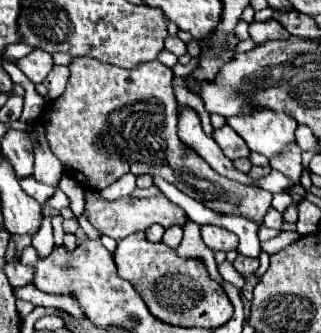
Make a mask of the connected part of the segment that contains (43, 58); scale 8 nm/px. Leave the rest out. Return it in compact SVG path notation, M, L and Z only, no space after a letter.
M34 49L26 57L18 59L18 63L32 63L32 67L38 67L38 83L42 83L46 79L46 75L50 73L50 69L54 65L52 55L46 51L40 51L40 49Z

